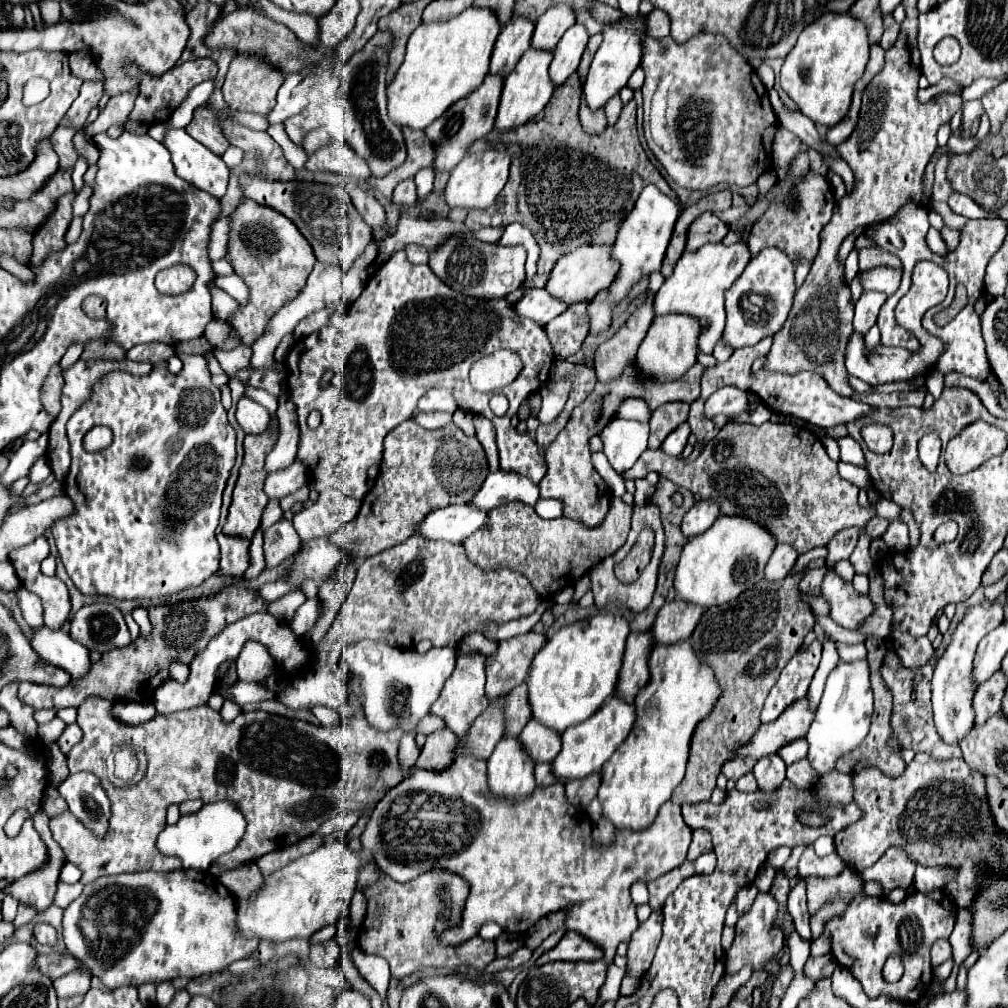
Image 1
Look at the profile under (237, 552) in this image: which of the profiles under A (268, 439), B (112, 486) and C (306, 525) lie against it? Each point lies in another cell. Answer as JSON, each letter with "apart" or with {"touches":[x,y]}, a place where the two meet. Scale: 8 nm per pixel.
{"A":{"touches":[236,535]},"B":{"touches":[219,552]},"C":"apart"}

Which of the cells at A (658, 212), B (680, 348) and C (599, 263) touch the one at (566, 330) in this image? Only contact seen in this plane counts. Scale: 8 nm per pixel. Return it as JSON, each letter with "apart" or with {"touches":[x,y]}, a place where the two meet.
{"A":{"touches":[589,316]},"B":"apart","C":{"touches":[579,301]}}

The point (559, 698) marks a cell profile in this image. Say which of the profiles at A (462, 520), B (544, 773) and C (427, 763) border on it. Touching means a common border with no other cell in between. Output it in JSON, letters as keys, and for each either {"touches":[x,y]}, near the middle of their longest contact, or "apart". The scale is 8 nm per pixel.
{"A":"apart","B":"apart","C":"apart"}

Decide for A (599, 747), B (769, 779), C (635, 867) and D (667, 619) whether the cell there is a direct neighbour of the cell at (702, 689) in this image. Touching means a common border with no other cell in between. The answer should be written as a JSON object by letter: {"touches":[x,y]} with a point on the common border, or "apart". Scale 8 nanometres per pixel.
{"A":{"touches":[627,737]},"B":"apart","C":{"touches":[650,824]},"D":{"touches":[672,643]}}

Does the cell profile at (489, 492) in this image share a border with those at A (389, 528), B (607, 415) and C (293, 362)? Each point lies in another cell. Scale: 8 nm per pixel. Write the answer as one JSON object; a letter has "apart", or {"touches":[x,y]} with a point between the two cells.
{"A":{"touches":[480,487]},"B":{"touches":[539,490]},"C":{"touches":[520,473]}}

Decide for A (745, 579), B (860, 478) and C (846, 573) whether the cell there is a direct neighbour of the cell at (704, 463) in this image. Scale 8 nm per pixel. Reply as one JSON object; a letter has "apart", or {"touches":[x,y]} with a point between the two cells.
{"A":{"touches":[754,521]},"B":{"touches":[845,477]},"C":{"touches":[852,566]}}

